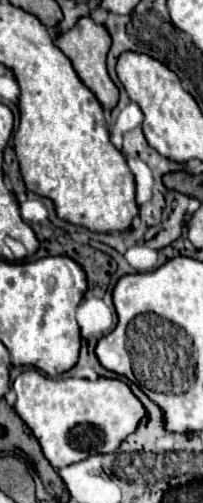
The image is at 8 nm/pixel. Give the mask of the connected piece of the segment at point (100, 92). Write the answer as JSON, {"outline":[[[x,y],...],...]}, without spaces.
{"outline":[[[83,17],[83,19],[79,19],[79,25],[69,29],[67,33],[61,33],[55,39],[55,45],[69,57],[69,61],[73,63],[73,69],[77,71],[79,79],[83,81],[83,85],[87,89],[91,89],[95,93],[101,107],[105,111],[111,111],[119,101],[119,89],[111,81],[111,77],[107,73],[107,67],[105,67],[105,57],[107,57],[107,51],[109,51],[109,45],[111,45],[109,33],[103,27],[95,25],[89,17]]]}

